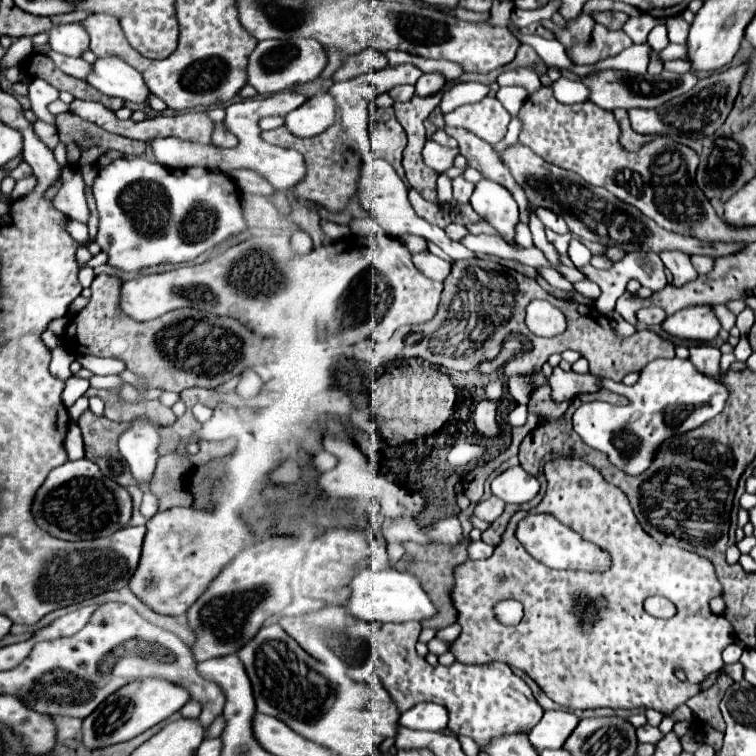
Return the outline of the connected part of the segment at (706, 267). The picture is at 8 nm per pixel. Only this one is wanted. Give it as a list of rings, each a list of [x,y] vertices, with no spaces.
[[[692,256],[692,264],[694,264],[694,268],[698,270],[698,274],[706,274],[706,272],[712,270],[714,260],[708,258],[708,256]]]

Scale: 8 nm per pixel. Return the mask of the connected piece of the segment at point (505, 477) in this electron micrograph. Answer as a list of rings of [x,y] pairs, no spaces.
[[[512,466],[492,480],[492,494],[506,504],[530,502],[540,490],[540,484],[520,466]]]

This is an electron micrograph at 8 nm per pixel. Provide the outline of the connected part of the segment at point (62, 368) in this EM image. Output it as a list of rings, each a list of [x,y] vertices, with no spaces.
[[[58,346],[52,350],[52,362],[50,362],[50,374],[60,378],[60,380],[68,380],[72,376],[70,372],[70,364],[74,362],[74,354],[68,352],[64,346]]]

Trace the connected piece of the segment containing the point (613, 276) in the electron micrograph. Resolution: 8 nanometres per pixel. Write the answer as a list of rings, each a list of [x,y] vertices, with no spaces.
[[[630,252],[607,270],[596,269],[591,264],[578,268],[578,270],[600,286],[601,295],[595,302],[595,306],[601,314],[608,314],[614,310],[617,299],[626,291],[627,283],[631,279],[638,280],[642,286],[646,286],[654,292],[662,290],[666,286],[666,272],[664,272],[666,268],[656,252]]]

